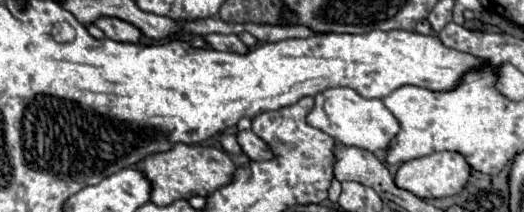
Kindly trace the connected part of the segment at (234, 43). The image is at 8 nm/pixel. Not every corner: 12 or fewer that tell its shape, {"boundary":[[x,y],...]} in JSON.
{"boundary":[[204,35],[204,43],[216,51],[248,53],[238,35]]}

